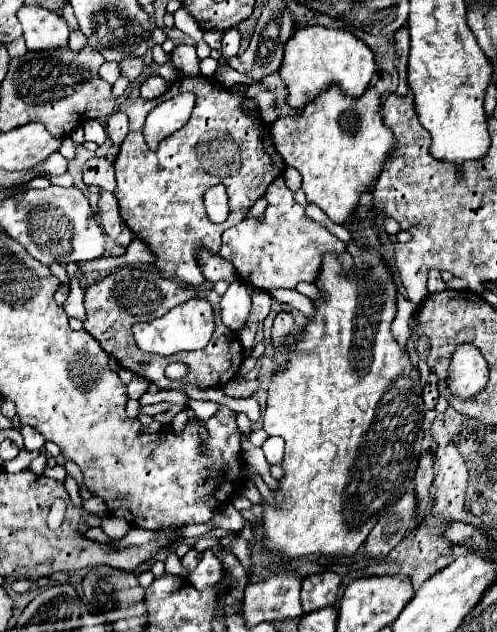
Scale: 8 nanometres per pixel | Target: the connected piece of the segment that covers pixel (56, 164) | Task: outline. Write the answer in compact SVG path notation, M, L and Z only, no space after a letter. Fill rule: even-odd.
M56 152L56 154L52 154L52 158L48 158L48 162L40 162L40 166L34 166L32 170L40 170L42 176L52 178L52 176L64 174L66 166L68 166L68 160L60 152Z

